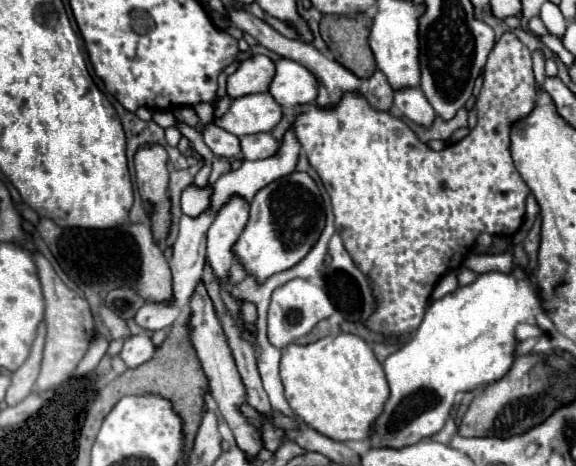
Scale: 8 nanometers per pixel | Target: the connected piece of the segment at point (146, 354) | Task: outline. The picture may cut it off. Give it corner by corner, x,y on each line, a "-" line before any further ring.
132,335
124,343
120,357
124,359
124,363
128,367
138,367
138,365
150,361
154,357
154,351
156,351
156,345
148,335

